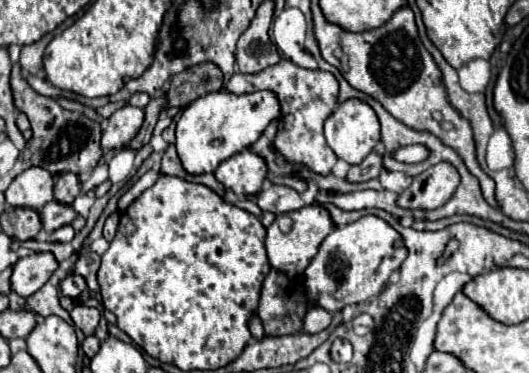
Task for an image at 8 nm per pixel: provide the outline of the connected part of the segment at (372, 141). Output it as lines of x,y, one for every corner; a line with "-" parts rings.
349,99
341,103
335,109
335,113
325,121
325,139
339,159
347,161
349,165
361,163
379,141
379,121
377,121
375,111
367,103
357,101
357,99

